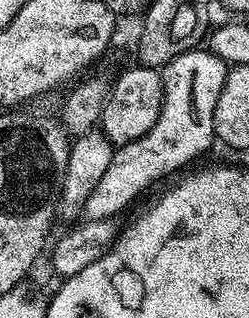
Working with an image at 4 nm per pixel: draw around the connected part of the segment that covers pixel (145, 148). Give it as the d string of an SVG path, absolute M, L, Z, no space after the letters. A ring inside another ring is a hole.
M193 47L163 66L164 102L158 123L138 139L119 146L110 167L86 202L89 221L115 218L131 201L136 201L155 181L179 171L214 145L214 107L224 86L229 66L204 47Z

